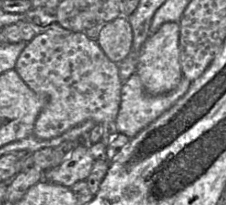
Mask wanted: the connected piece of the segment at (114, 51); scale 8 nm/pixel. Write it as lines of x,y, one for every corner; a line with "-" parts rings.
119,17
101,26
99,46
114,63
121,63
131,52
133,31
126,17

